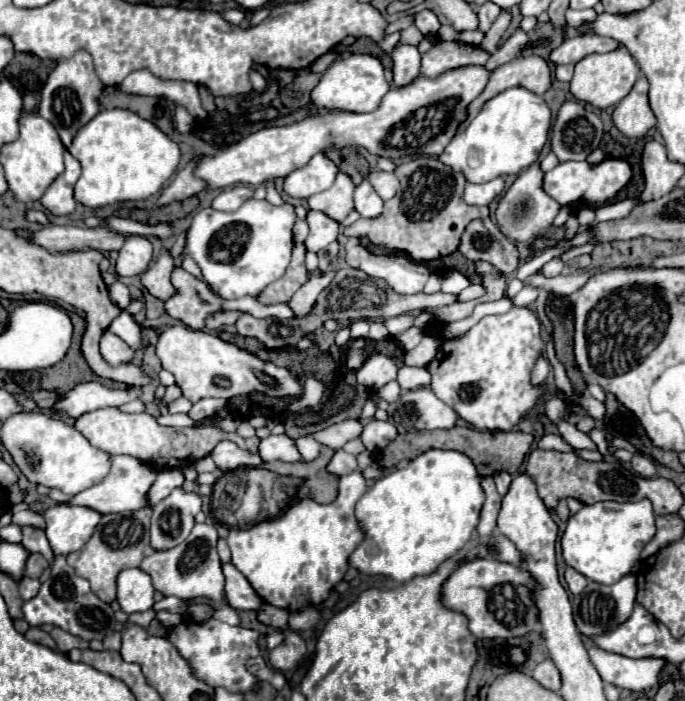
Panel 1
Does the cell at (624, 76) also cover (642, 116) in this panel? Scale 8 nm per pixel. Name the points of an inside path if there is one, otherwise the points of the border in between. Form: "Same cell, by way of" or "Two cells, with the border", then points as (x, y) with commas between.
Two cells, with the border (612, 109), (630, 93), (641, 75)

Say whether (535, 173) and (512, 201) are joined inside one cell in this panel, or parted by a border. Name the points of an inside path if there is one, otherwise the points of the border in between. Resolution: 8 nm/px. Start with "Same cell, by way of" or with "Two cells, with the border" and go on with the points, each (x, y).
Same cell, by way of (523, 188)

